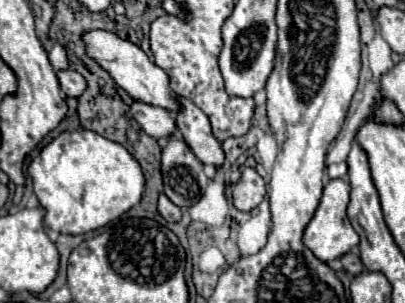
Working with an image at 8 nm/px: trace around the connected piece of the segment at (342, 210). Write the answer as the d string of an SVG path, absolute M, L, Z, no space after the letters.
M330 179L324 187L324 195L320 199L320 205L312 217L312 221L308 223L306 231L304 231L304 245L324 263L330 263L332 259L348 253L350 249L354 249L360 241L358 233L354 231L354 227L350 225L348 217L346 217L346 207L348 207L348 193L350 193L350 183L346 179Z

